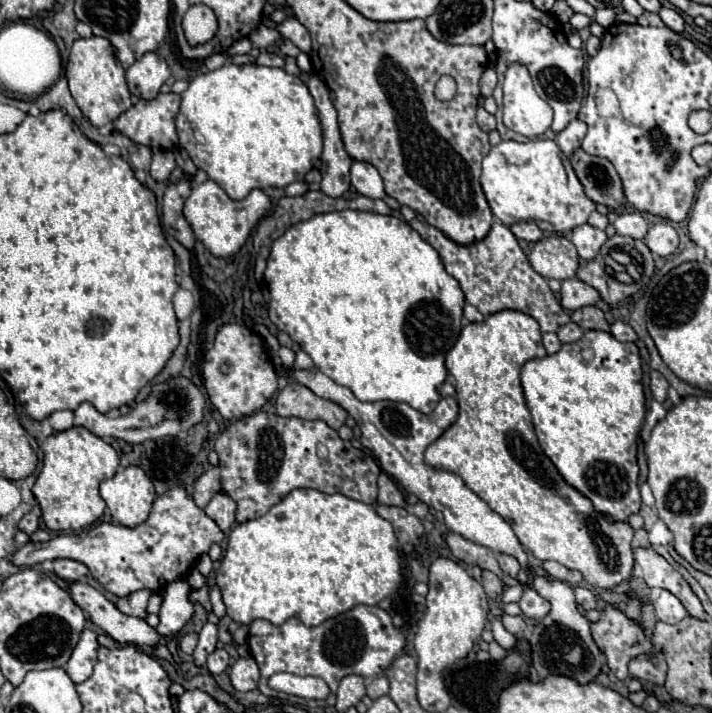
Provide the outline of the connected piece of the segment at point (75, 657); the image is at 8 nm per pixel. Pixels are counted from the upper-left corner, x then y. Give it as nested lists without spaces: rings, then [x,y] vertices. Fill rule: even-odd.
[[[84,629],[80,635],[78,645],[72,651],[72,657],[68,659],[66,673],[74,683],[82,683],[92,675],[94,663],[96,663],[96,651],[98,651],[98,641],[96,633],[90,629]]]

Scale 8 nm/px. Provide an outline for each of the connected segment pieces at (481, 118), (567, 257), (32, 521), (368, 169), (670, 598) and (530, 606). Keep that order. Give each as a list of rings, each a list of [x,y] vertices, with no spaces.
[[[484,107],[478,109],[478,117],[476,117],[476,121],[478,121],[480,129],[486,131],[486,133],[490,133],[492,129],[496,129],[496,119],[494,119],[494,115],[490,115]]]
[[[550,235],[542,237],[534,245],[534,249],[530,251],[530,265],[536,273],[540,273],[546,279],[552,277],[564,281],[576,277],[580,257],[570,239],[566,239],[564,235]]]
[[[26,513],[26,515],[20,519],[20,523],[18,523],[18,529],[24,531],[26,535],[32,535],[38,527],[40,527],[40,519],[38,519],[34,513]]]
[[[354,161],[350,175],[352,175],[352,185],[356,187],[356,191],[360,195],[366,195],[370,199],[384,199],[384,195],[386,195],[384,183],[374,165],[364,163],[364,161]]]
[[[654,589],[652,591],[652,601],[654,601],[654,609],[656,609],[656,617],[664,623],[680,623],[682,619],[688,617],[688,611],[684,609],[684,605],[680,603],[678,597],[674,597],[670,591],[664,589]]]
[[[526,589],[526,591],[524,591],[524,595],[522,595],[522,599],[518,601],[518,605],[520,605],[522,613],[524,613],[526,617],[534,619],[534,621],[540,621],[540,619],[544,619],[544,617],[550,613],[550,603],[548,603],[546,599],[542,599],[542,597],[540,597],[536,591],[532,591],[532,589]]]

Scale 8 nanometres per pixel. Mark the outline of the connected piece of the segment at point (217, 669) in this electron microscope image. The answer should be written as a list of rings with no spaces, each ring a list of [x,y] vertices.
[[[216,649],[214,653],[208,655],[206,669],[208,669],[212,675],[220,675],[226,667],[228,667],[228,653],[226,653],[224,649]]]

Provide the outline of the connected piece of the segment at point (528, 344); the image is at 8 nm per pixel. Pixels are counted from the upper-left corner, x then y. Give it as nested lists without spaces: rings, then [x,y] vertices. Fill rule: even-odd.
[[[504,309],[482,323],[470,323],[460,331],[458,341],[446,355],[447,381],[456,389],[458,399],[458,419],[426,449],[426,463],[452,471],[464,479],[464,483],[490,505],[506,523],[512,525],[518,541],[534,553],[536,559],[546,561],[554,559],[570,569],[576,569],[584,575],[584,579],[594,587],[614,587],[632,577],[632,527],[626,523],[608,523],[602,515],[598,515],[584,495],[578,495],[574,487],[570,487],[556,471],[552,461],[542,453],[532,417],[524,401],[522,385],[520,385],[520,369],[526,361],[534,357],[544,357],[546,349],[542,345],[542,333],[538,321],[522,311]]]

